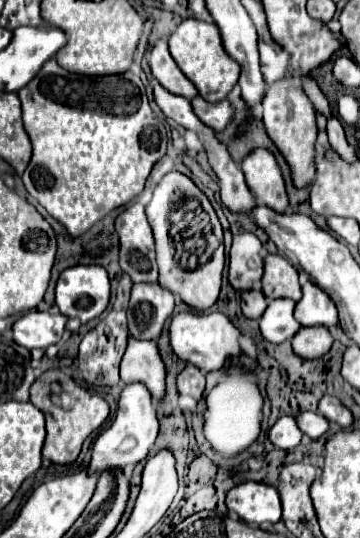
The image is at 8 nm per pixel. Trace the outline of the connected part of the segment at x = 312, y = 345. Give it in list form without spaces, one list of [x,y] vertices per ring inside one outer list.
[[[315,325],[315,327],[301,327],[299,333],[291,339],[293,351],[303,359],[317,359],[325,355],[331,349],[333,337],[327,327]]]

